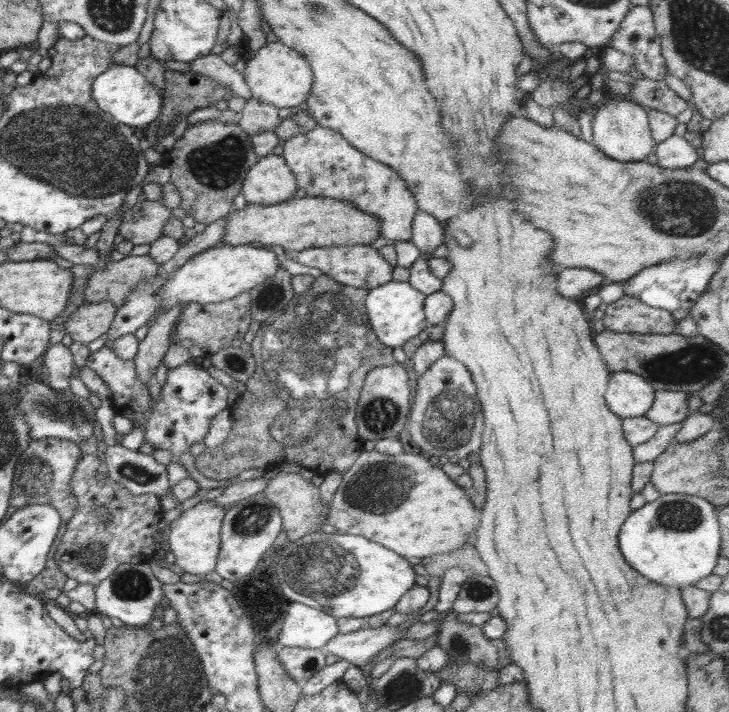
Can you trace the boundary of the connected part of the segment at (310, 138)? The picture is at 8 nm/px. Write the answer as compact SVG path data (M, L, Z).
M318 126L298 136L282 141L282 157L292 170L298 188L304 188L308 195L333 198L354 203L358 209L372 213L380 219L380 236L390 240L408 241L412 238L412 221L416 216L418 205L413 193L408 190L406 182L386 164L372 160L359 149L354 148L339 132L331 128Z

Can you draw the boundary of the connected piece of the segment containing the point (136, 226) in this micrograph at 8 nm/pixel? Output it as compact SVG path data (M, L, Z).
M138 201L122 214L119 232L134 245L152 244L163 236L164 224L171 217L171 210L162 201Z

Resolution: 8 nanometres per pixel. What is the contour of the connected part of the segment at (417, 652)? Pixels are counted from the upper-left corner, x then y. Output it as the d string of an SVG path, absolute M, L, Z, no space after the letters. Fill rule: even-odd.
M439 632L431 634L428 638L422 638L421 640L412 640L404 638L398 642L394 642L391 646L388 646L386 649L382 650L378 656L370 661L366 662L363 672L367 675L371 668L373 668L377 663L388 659L390 656L396 658L407 657L414 660L418 659L420 656L423 656L426 652L429 652L432 648L435 648L439 640Z

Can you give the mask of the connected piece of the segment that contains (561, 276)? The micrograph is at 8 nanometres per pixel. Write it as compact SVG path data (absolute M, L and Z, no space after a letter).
M559 268L556 274L556 292L562 296L568 296L574 300L586 290L592 290L595 286L605 283L602 274L594 274L593 270L586 268Z

